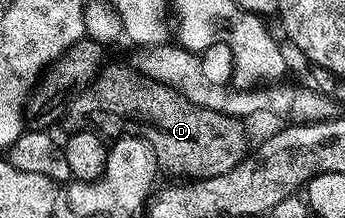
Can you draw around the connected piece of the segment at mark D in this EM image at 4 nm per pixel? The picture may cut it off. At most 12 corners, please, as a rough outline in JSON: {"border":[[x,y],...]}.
{"border":[[136,67],[102,68],[67,113],[77,130],[141,136],[162,169],[227,174],[240,119]]}

